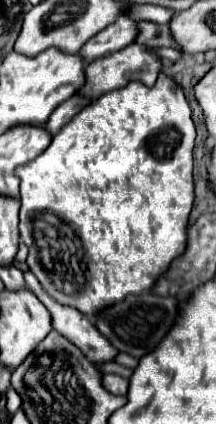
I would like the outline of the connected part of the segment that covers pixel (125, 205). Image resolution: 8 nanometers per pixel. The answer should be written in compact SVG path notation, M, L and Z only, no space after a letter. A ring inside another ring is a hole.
M160 73L152 87L142 81L130 81L126 87L110 91L92 105L86 105L82 113L76 113L74 119L60 129L44 153L16 169L22 201L20 237L30 249L26 263L52 299L92 317L98 309L114 305L114 301L122 301L130 293L148 291L158 273L182 253L186 247L186 223L194 203L192 151L196 129L190 115L192 111L182 87L166 73ZM44 211L58 215L82 241L84 279L78 281L80 287L72 287L68 293L54 285L50 271L40 263L38 247L30 235L32 219L36 213Z

